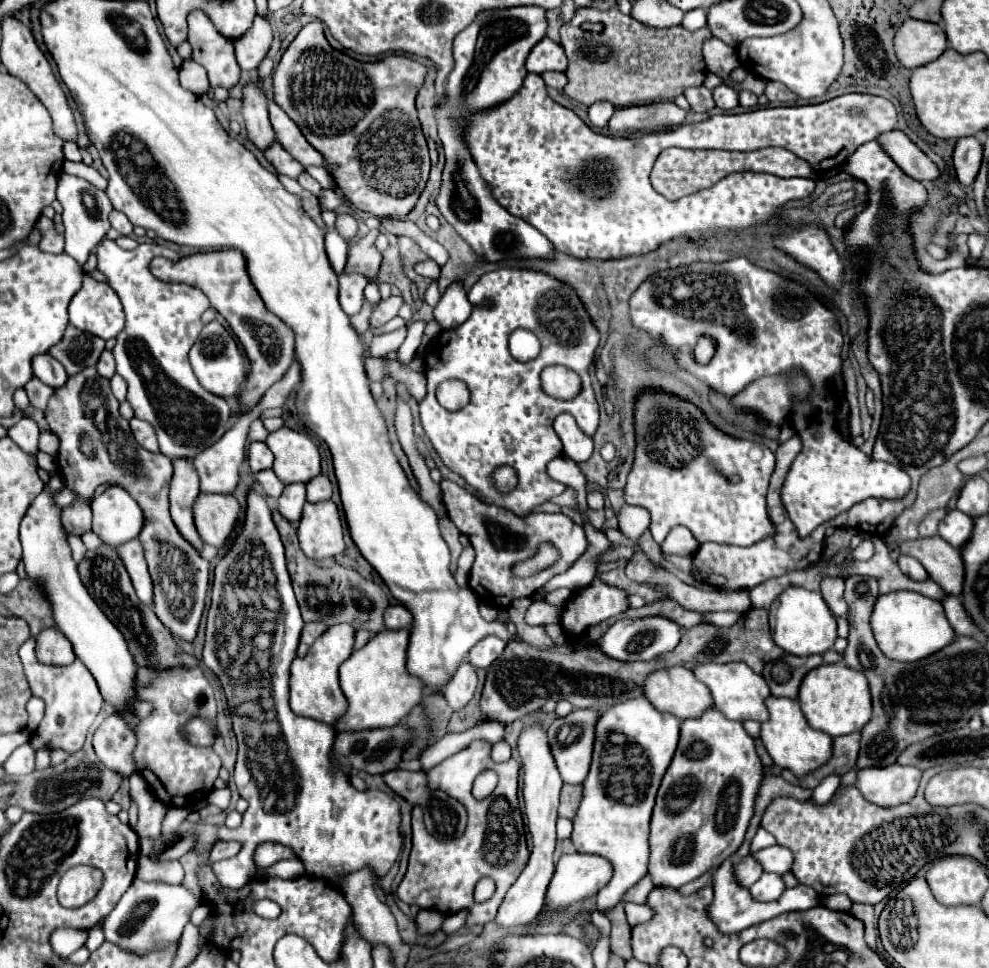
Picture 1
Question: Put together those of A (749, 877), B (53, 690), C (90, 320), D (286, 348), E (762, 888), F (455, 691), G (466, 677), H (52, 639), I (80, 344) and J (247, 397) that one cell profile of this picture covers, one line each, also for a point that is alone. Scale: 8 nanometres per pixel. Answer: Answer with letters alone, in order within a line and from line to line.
A
B
C
D J
E
F G
H
I

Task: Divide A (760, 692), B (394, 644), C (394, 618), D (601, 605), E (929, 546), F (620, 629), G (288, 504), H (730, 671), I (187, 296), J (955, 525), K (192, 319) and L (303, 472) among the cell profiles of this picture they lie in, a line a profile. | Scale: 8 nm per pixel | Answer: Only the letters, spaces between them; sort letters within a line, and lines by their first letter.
A H
B
C
D
E
F
G
I K
J
L

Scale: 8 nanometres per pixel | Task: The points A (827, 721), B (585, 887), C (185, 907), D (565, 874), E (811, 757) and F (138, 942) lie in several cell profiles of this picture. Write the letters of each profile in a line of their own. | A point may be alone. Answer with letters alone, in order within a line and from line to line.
A
B D
C F
E

